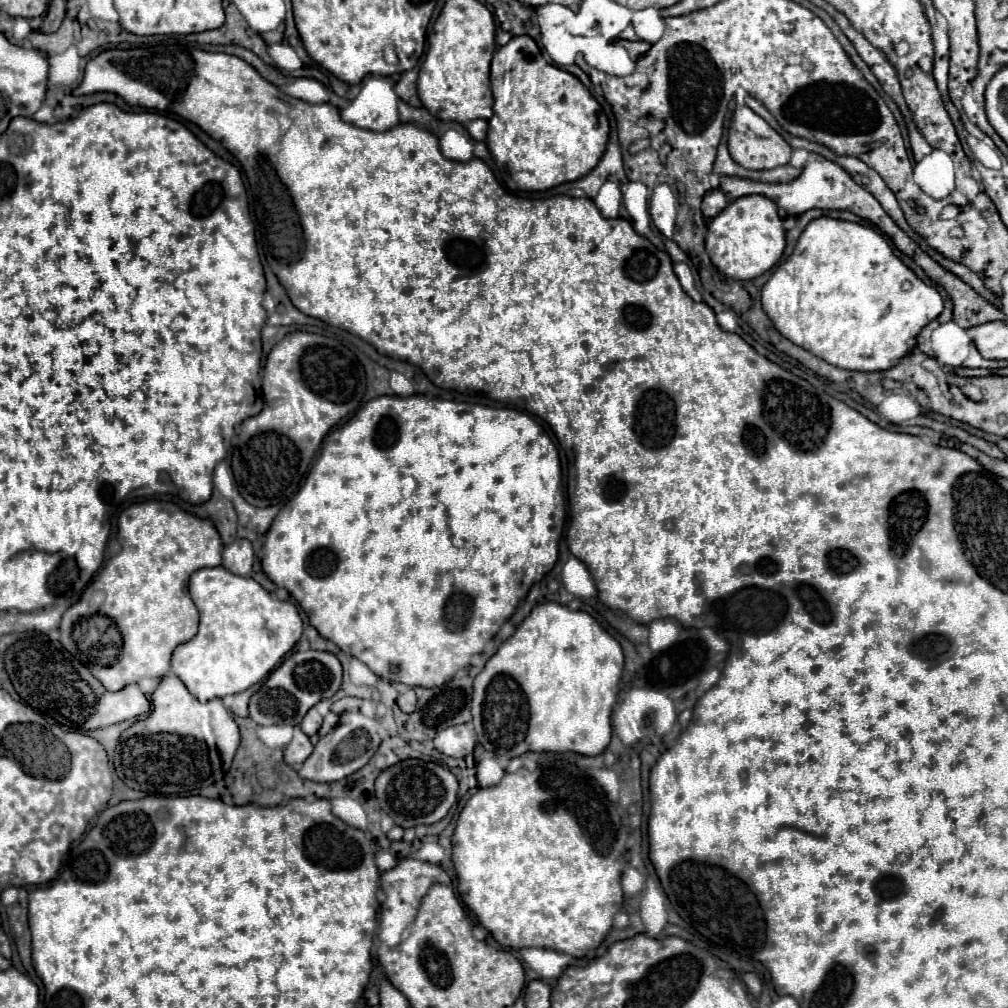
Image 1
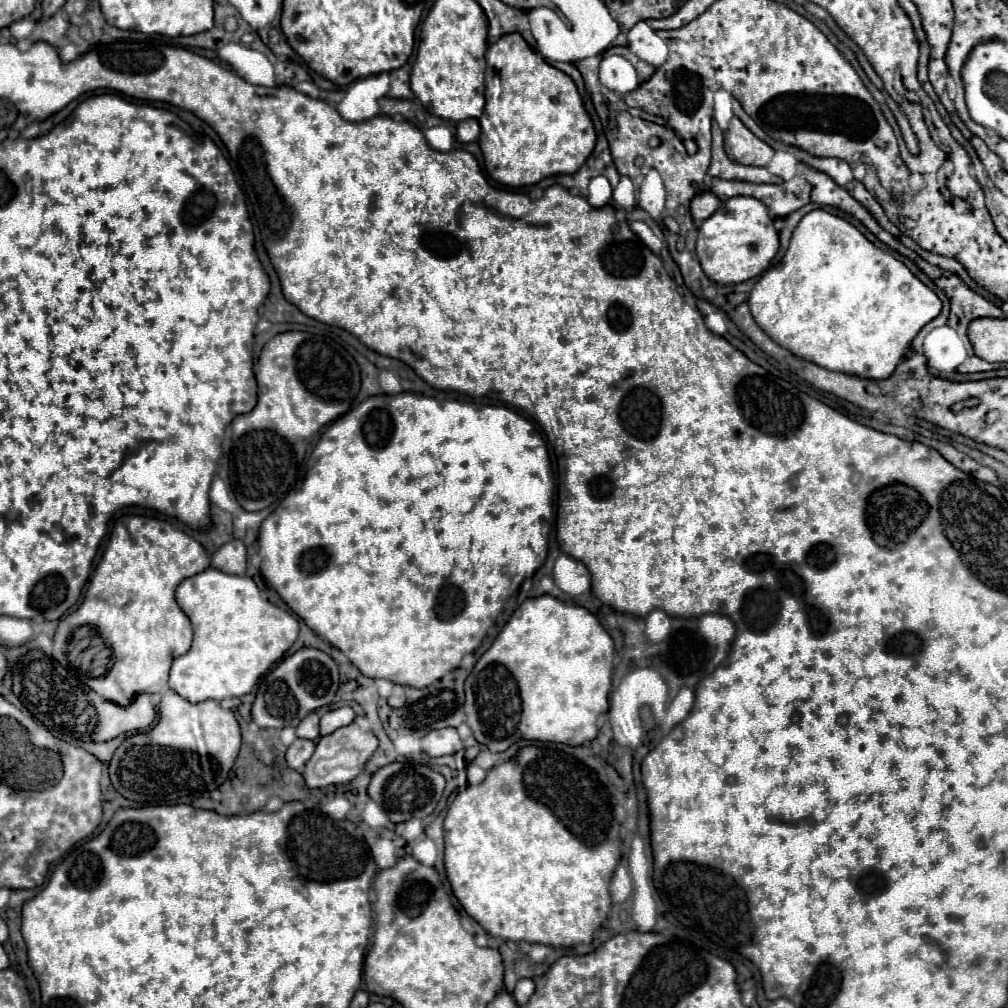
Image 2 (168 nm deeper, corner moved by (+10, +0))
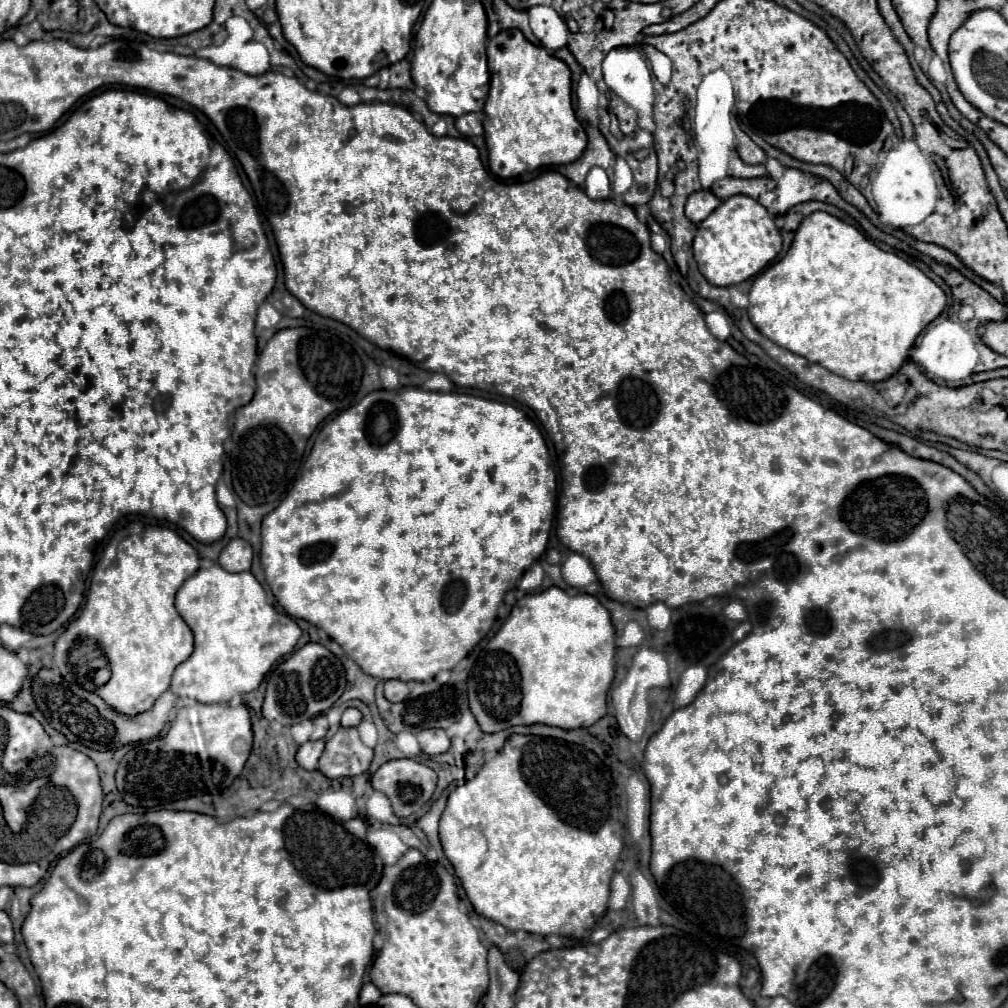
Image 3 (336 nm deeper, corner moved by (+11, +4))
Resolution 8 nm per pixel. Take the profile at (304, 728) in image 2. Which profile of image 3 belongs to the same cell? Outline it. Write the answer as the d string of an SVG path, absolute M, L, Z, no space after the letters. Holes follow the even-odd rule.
M317 716L317 718L313 720L313 724L315 724L315 730L313 730L313 734L311 734L311 740L321 740L321 738L325 738L325 734L327 734L327 730L329 730L327 718L325 718L325 716Z

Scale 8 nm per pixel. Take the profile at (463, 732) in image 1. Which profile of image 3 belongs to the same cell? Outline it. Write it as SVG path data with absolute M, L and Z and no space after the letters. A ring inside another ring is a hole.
M441 728L421 730L421 732L417 734L417 742L419 742L421 750L423 750L425 754L429 754L429 756L447 752L447 750L449 750L449 744L451 744L449 736L447 736L445 730L441 730Z

